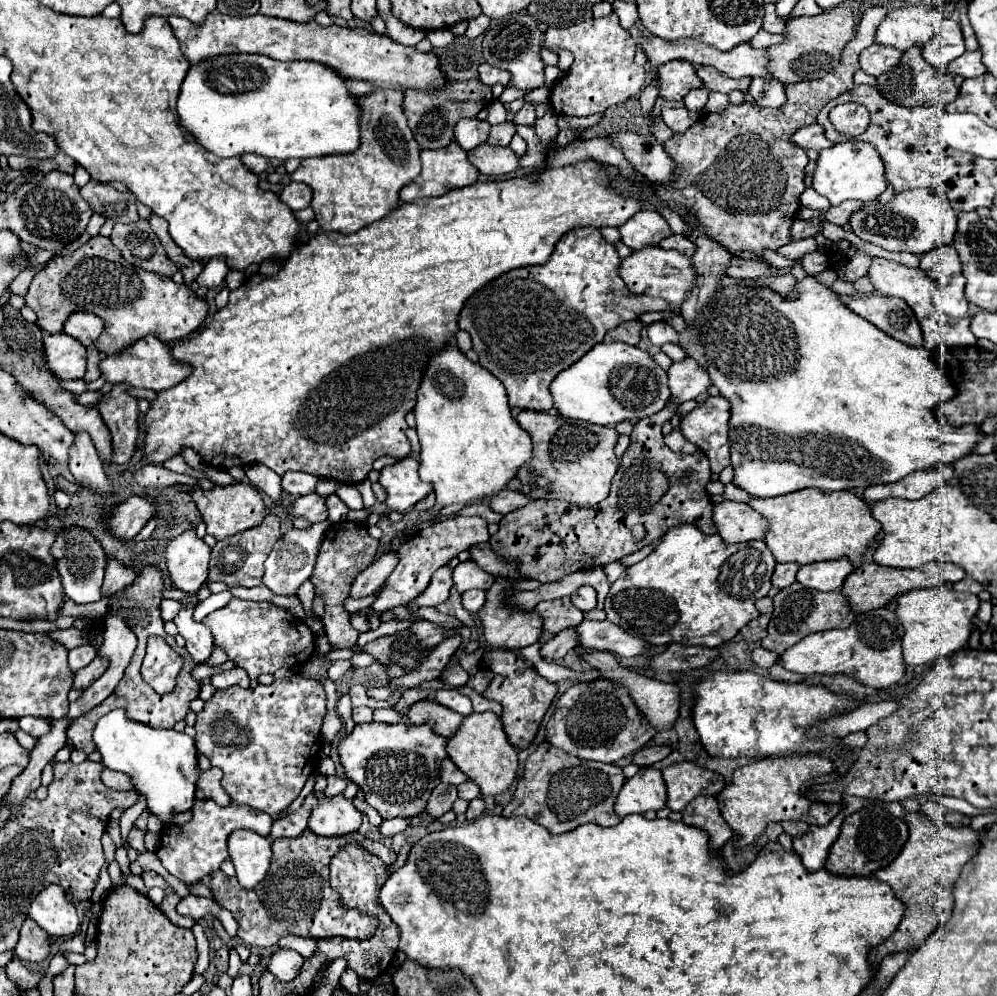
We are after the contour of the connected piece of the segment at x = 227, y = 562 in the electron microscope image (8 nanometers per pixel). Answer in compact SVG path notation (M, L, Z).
M267 514L265 520L257 528L249 528L235 536L223 538L213 546L211 566L209 566L209 582L225 582L229 586L259 586L263 578L263 562L267 560L273 544L279 540L279 518Z

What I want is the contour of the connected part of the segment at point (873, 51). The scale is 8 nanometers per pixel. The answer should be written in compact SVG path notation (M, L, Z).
M871 44L859 54L861 70L871 76L879 76L881 72L887 72L889 68L893 68L893 64L897 64L897 60L900 60L902 55L903 52L893 46Z

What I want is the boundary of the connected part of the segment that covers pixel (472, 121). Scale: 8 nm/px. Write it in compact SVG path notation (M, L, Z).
M463 118L455 126L455 142L463 150L477 148L479 144L487 142L489 130L491 130L491 126L485 120L479 120L479 118Z

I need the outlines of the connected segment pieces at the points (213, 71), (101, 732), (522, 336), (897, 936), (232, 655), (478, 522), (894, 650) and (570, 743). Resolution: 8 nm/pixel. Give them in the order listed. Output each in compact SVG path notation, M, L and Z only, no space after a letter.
M227 54L191 64L177 100L179 124L219 158L257 154L267 160L309 158L355 152L359 144L359 104L345 90L345 78L317 62L277 62L259 54Z
M119 708L105 714L95 728L93 740L103 756L103 764L131 778L133 788L145 796L147 810L163 824L171 824L173 816L193 806L195 784L199 778L197 748L193 738L175 730L153 730L129 720Z
M573 228L561 236L549 262L505 272L463 304L457 324L471 334L479 364L507 388L511 408L551 410L549 384L557 372L587 354L617 324L647 310L669 310L661 298L631 294L617 274L619 262L615 246L597 228Z
M909 812L905 814L905 820L909 824L909 840L905 842L903 852L887 868L875 872L875 878L893 888L895 896L907 904L907 912L897 930L869 954L873 964L879 964L885 954L917 948L933 928L939 928L949 920L953 912L953 886L957 876L963 864L977 854L981 844L979 832L969 826L955 828L949 824L935 824L921 812Z
M233 598L225 608L205 616L203 624L211 628L215 646L223 648L231 662L245 668L249 678L259 678L265 672L273 674L284 666L294 666L298 661L301 663L301 652L315 646L315 634L309 626L295 618L289 610L271 602Z
M459 516L459 518L453 518L453 520L439 522L435 526L429 526L425 530L419 530L411 540L407 540L397 550L399 564L391 572L389 580L383 584L383 590L381 590L381 594L377 596L377 600L373 604L373 610L387 612L387 610L393 610L397 606L407 606L409 602L413 602L429 586L431 574L437 568L449 564L455 556L469 550L473 544L483 544L489 538L491 538L491 534L487 532L487 522L485 522L485 518L479 518L479 516L473 516L473 518Z
M879 608L867 614L857 614L849 628L833 628L813 632L781 654L781 666L797 674L845 674L871 688L889 688L905 676L901 652L903 628L893 610Z
M605 678L575 684L567 692L563 692L545 728L545 738L555 748L561 748L567 754L583 760L607 764L635 754L647 742L651 742L655 734L657 730L639 714L627 688L621 688L619 684Z

